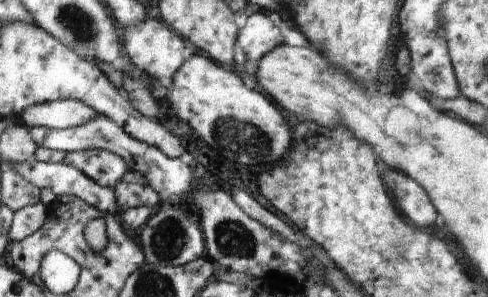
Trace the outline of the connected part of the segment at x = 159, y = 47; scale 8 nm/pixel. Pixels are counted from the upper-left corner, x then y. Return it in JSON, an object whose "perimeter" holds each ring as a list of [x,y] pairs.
{"perimeter":[[[147,18],[135,26],[125,28],[125,50],[131,62],[149,76],[156,78],[163,88],[173,88],[173,79],[184,66],[187,57],[181,52],[183,46],[183,40],[177,34],[173,34],[171,28],[167,28],[167,24],[153,18]]]}

